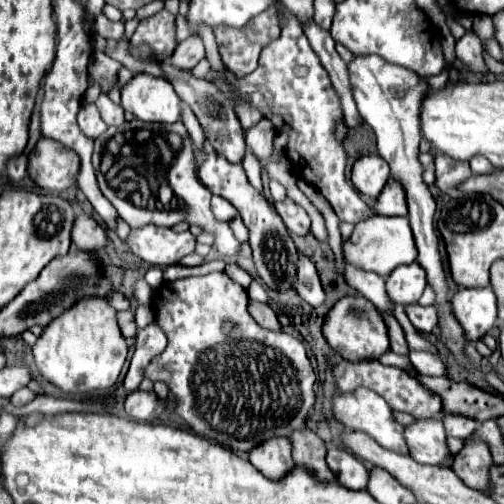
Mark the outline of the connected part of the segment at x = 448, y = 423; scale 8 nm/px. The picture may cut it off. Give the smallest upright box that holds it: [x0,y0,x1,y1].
[443,413,479,439]

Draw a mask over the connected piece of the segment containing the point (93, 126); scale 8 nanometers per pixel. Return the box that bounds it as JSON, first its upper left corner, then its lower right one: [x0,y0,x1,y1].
[79,105,105,139]

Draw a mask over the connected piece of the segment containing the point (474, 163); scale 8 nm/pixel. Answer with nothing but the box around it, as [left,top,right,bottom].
[469,157,493,175]

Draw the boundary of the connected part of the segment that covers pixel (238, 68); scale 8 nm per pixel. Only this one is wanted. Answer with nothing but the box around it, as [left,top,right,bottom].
[213,7,279,77]

